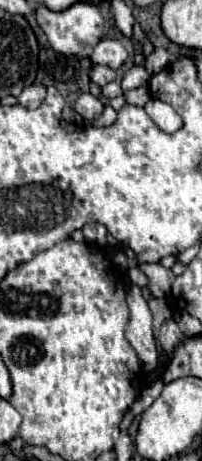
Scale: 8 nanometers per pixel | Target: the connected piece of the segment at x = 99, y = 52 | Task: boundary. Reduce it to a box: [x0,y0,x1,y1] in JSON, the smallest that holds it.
[91,38,127,70]

